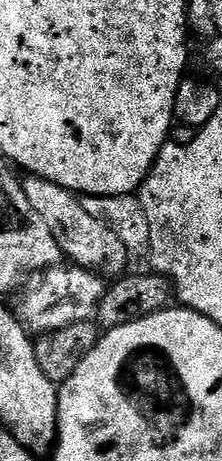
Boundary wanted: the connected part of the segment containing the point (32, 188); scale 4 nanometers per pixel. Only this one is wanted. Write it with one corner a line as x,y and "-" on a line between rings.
28,176
23,185
26,198
30,198
30,206
42,214
42,222
50,226
50,234
54,234
61,253
67,259
69,256
73,265
90,268
108,278
119,277
127,269
124,267
130,263
130,257
126,246
122,246
122,238
118,238
118,234
114,234
106,222
98,222
98,218
93,218
79,195
37,176

